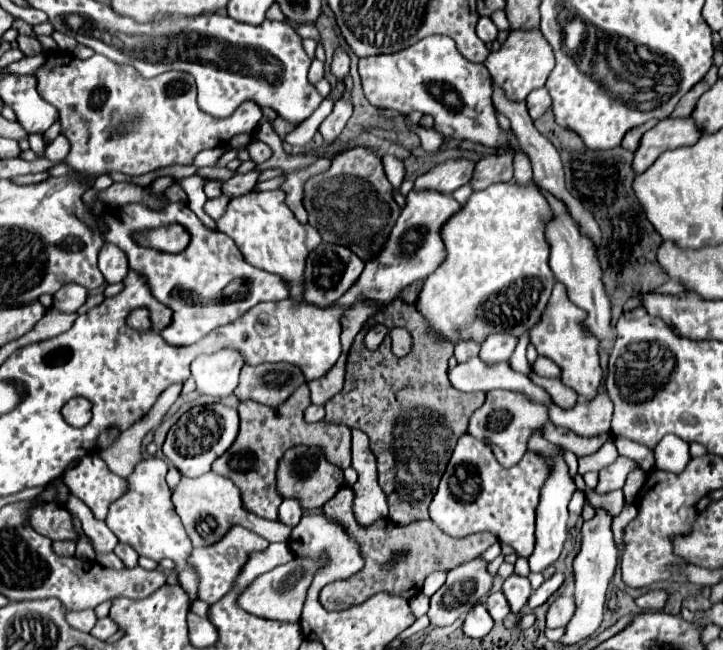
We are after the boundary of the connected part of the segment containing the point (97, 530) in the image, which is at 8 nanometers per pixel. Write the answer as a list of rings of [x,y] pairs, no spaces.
[[[70,497],[66,507],[80,517],[82,529],[90,537],[92,545],[96,547],[96,553],[110,553],[114,549],[114,545],[118,543],[116,535],[108,529],[104,521],[94,517],[94,513],[88,509],[88,505],[84,505],[84,501],[80,501],[78,497]]]

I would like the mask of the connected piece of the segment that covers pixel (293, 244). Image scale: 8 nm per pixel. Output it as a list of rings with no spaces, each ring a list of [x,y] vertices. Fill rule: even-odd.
[[[282,189],[276,191],[250,191],[240,195],[238,199],[230,199],[224,217],[216,221],[216,227],[222,233],[228,233],[240,247],[244,259],[264,271],[276,273],[290,281],[292,299],[302,299],[302,273],[304,261],[308,253],[322,243],[320,233],[308,225],[296,221],[292,209],[286,205],[286,193]]]

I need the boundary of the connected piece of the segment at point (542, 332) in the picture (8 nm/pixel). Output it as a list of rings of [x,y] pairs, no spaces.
[[[556,283],[540,323],[530,331],[530,341],[534,343],[538,355],[552,359],[562,369],[560,379],[568,387],[586,399],[594,399],[602,381],[602,369],[598,363],[598,339],[586,329],[584,317],[584,309],[572,305],[572,301],[568,301],[568,293],[564,293],[564,285]]]

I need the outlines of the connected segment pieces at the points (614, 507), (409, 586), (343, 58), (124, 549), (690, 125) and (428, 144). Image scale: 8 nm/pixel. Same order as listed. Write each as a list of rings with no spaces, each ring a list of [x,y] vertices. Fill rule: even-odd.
[[[622,489],[612,491],[612,493],[606,493],[606,495],[598,495],[598,493],[594,493],[594,491],[592,491],[592,493],[588,491],[588,499],[590,499],[590,503],[592,503],[594,507],[602,507],[602,509],[610,511],[612,515],[620,513],[620,511],[624,509],[624,505],[626,505]]]
[[[332,497],[324,505],[324,515],[328,519],[336,519],[336,521],[342,523],[344,531],[360,545],[360,555],[366,561],[366,567],[352,577],[352,585],[350,585],[350,577],[348,577],[346,581],[330,583],[328,587],[324,587],[320,591],[320,603],[328,611],[348,609],[356,603],[366,601],[368,597],[372,597],[374,593],[380,593],[380,591],[388,591],[392,595],[402,595],[404,599],[412,599],[420,593],[424,579],[432,571],[436,571],[436,569],[448,569],[450,571],[460,563],[476,559],[492,543],[496,543],[496,537],[490,535],[490,533],[474,533],[474,535],[454,539],[454,537],[446,535],[444,531],[440,531],[432,521],[416,521],[416,523],[410,523],[410,525],[394,525],[394,523],[390,523],[390,519],[386,519],[386,521],[380,519],[370,527],[360,527],[354,519],[354,513],[352,513],[352,497]],[[396,549],[408,549],[408,556],[401,559],[401,562],[396,562],[393,570],[386,571],[383,565],[390,559],[390,553],[396,551]]]
[[[340,47],[336,49],[332,65],[330,65],[330,71],[334,73],[334,77],[338,81],[344,81],[344,77],[348,75],[348,71],[350,71],[350,57],[348,57],[348,53],[344,49],[340,49]]]
[[[118,543],[116,545],[116,549],[114,549],[114,553],[124,561],[124,565],[128,567],[128,569],[132,569],[132,567],[136,567],[136,561],[138,561],[138,553],[130,547],[130,545],[124,545],[124,543]]]
[[[662,119],[658,125],[644,133],[640,139],[640,147],[634,153],[632,169],[634,173],[644,173],[664,151],[692,145],[700,139],[700,131],[694,121],[688,119]]]
[[[408,123],[414,131],[416,131],[416,135],[420,137],[420,141],[422,141],[422,149],[424,151],[428,151],[428,153],[436,153],[436,151],[440,148],[440,143],[442,143],[442,135],[438,133],[438,131],[434,131],[432,127],[430,129],[426,129],[426,127],[420,127],[420,125],[414,125],[414,123]]]

